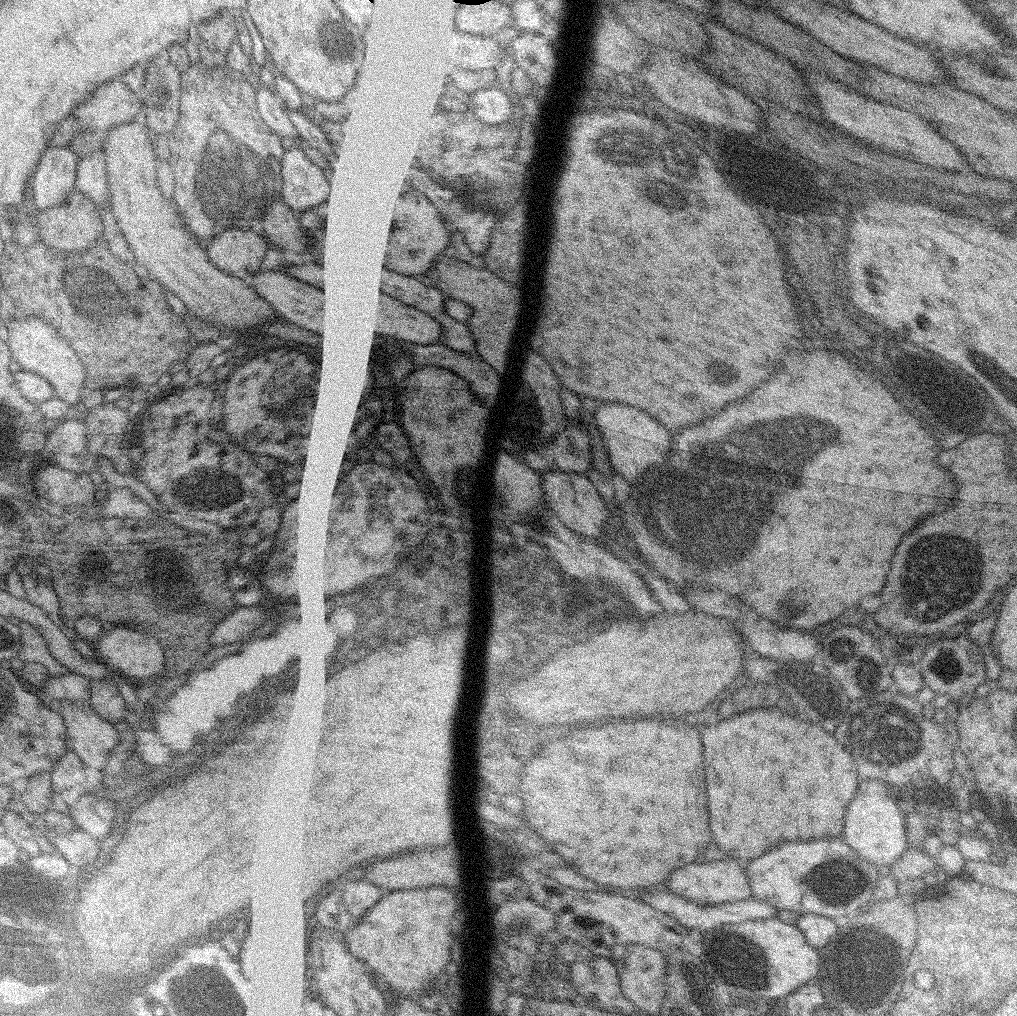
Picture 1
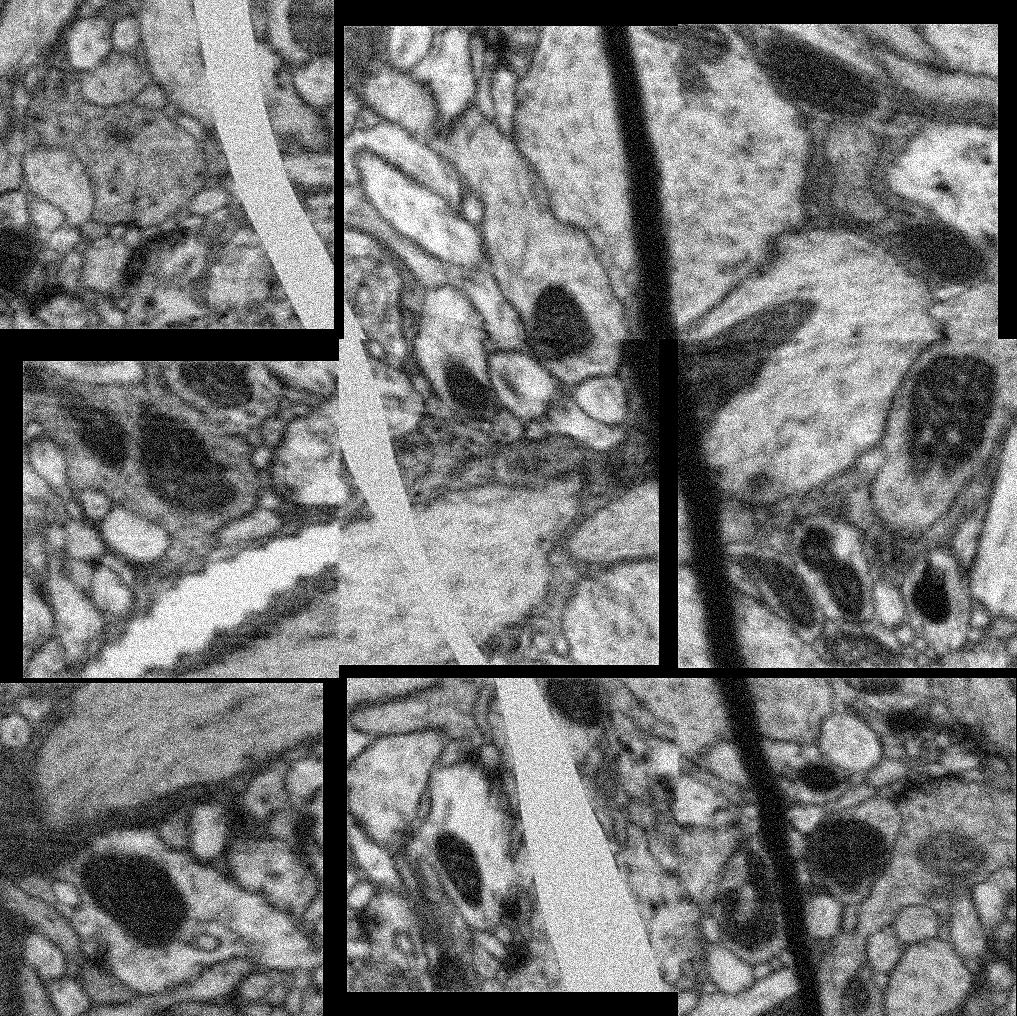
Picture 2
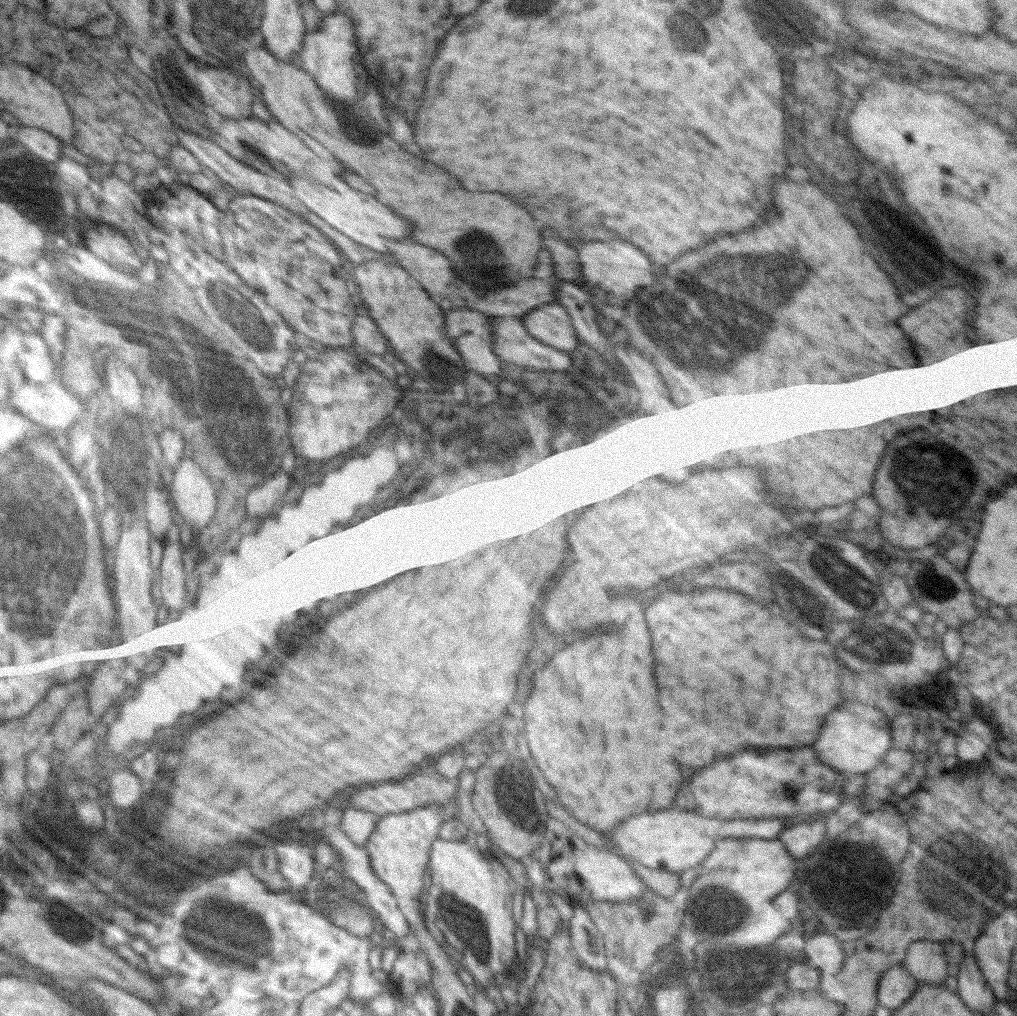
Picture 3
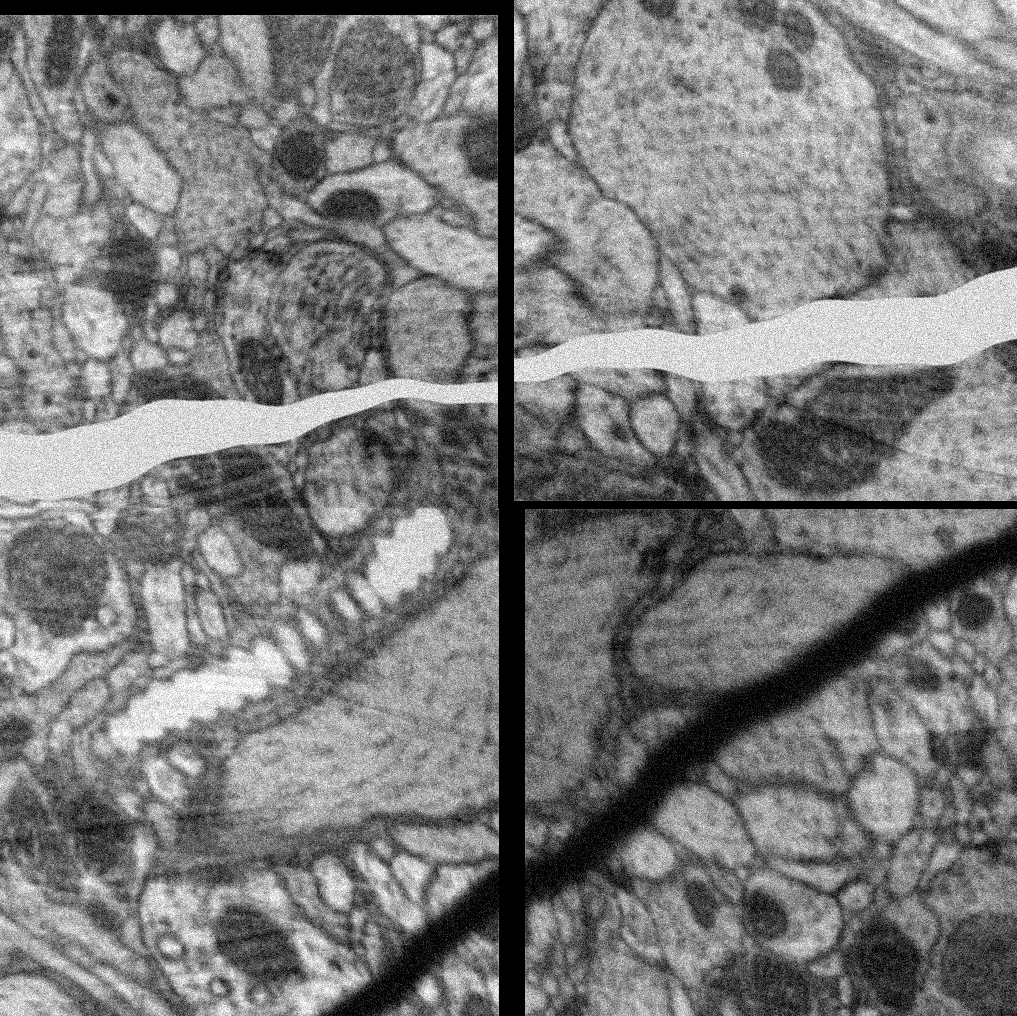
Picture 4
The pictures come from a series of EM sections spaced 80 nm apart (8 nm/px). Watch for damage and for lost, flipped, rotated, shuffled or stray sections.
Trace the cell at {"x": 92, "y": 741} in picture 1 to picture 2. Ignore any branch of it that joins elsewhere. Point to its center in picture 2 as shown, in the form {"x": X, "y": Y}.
{"x": 77, "y": 622}

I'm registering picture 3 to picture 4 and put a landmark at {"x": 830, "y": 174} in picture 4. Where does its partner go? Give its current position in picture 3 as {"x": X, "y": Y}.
{"x": 734, "y": 130}

